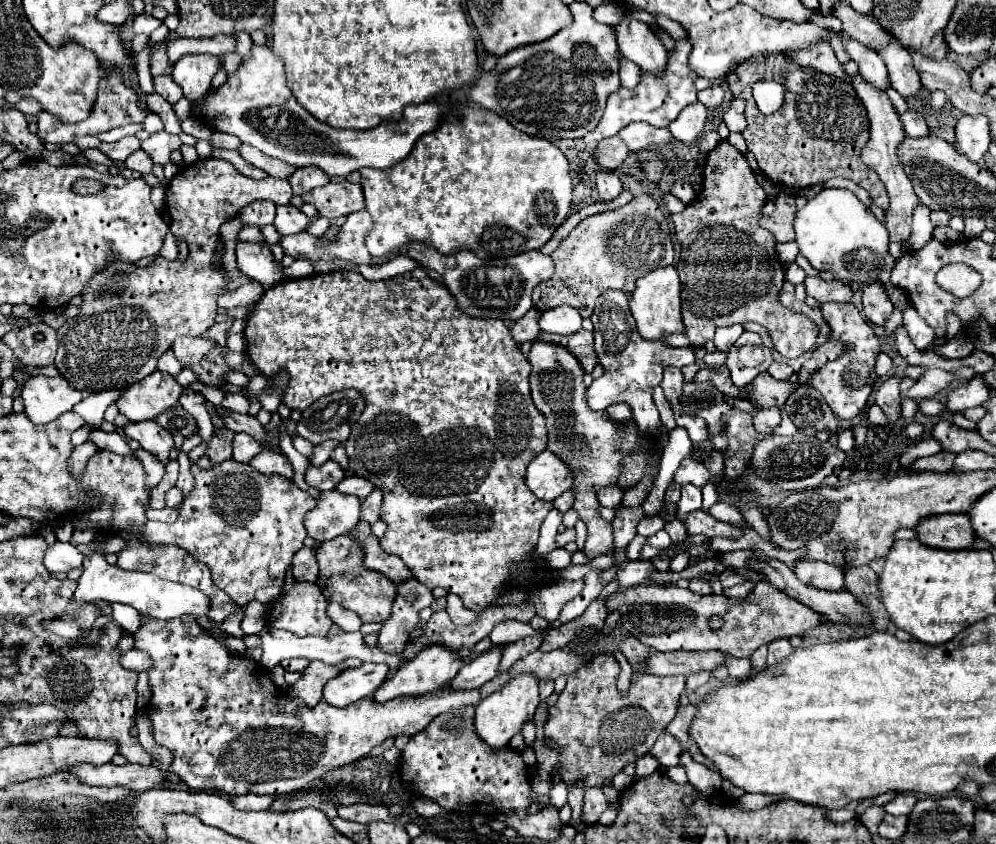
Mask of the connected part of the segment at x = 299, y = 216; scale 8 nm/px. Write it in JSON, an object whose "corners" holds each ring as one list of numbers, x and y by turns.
{"corners":[[291,204,277,206,277,214,275,214,273,226,277,228,277,232,281,236,303,232,307,228,307,224,309,224,309,218,299,208,295,208]]}

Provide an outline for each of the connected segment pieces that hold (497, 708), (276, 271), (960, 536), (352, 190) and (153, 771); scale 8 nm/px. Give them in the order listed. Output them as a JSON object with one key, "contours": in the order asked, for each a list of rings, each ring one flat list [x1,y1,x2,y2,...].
{"contours":[[[517,676,509,684,505,684,499,692,491,694,489,698,485,698,475,708,475,732,491,748,507,746,509,740,515,734,519,734,521,728,529,720,533,720,537,704,539,704,539,684,537,684,537,680,533,676]],[[237,240,235,254,241,272,257,280,265,290,269,290,271,286,279,284,285,278,283,268,277,262,273,262,271,248,265,242]],[[967,514,929,516,927,520,921,520,915,530,919,542,931,548,965,550,975,544,975,532]],[[347,180,341,184,329,182,327,186,319,186,319,188,311,190,305,196,305,202,315,206,319,216,325,216,329,220,339,218,339,216,347,216,355,210,365,208,361,186,351,184]],[[107,762,103,766,77,764,73,768,73,774,83,784,89,784,89,786,127,786,135,792,159,788,161,784,169,782,167,776,153,764,149,764,149,766,141,766,141,764,115,766,111,762]]]}

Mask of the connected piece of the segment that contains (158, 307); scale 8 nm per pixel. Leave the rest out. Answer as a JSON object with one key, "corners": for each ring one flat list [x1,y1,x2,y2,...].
{"corners":[[243,144,239,154,253,166,265,170,269,176,263,180,253,180,239,174,231,162,225,160,199,160,193,166,185,166,165,189,166,209,169,210,169,228,175,236,185,238,189,246,189,256,185,262,169,262,165,258,155,258,153,264,139,268,137,264,127,264,123,260,111,262,103,272,95,274,83,292,81,314,75,320,67,320,63,328,57,330,57,356,55,366,73,388,81,392,105,392,109,388,127,388,151,372,155,372,159,356,171,348,177,336,201,336,215,322,217,296,225,292,223,272,213,268,213,252,219,240,219,226,233,218,239,208,251,204,253,200,277,200,277,192,289,192,289,182,279,178,289,178,295,166,289,166,277,158,267,158,259,150]]}

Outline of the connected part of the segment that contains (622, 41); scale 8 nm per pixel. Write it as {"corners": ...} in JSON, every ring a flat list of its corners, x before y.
{"corners":[[623,16,613,26,617,30,617,44,625,58,633,60,645,72,659,72,665,68,667,50,655,38,651,28,631,16]]}

